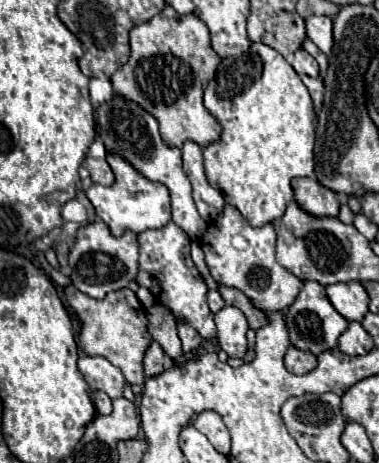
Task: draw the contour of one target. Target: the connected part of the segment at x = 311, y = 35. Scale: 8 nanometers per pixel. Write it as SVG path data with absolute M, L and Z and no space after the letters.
M309 16L305 20L305 28L307 28L307 38L311 42L315 42L315 46L329 56L331 48L333 48L333 32L331 32L331 18L327 16Z

